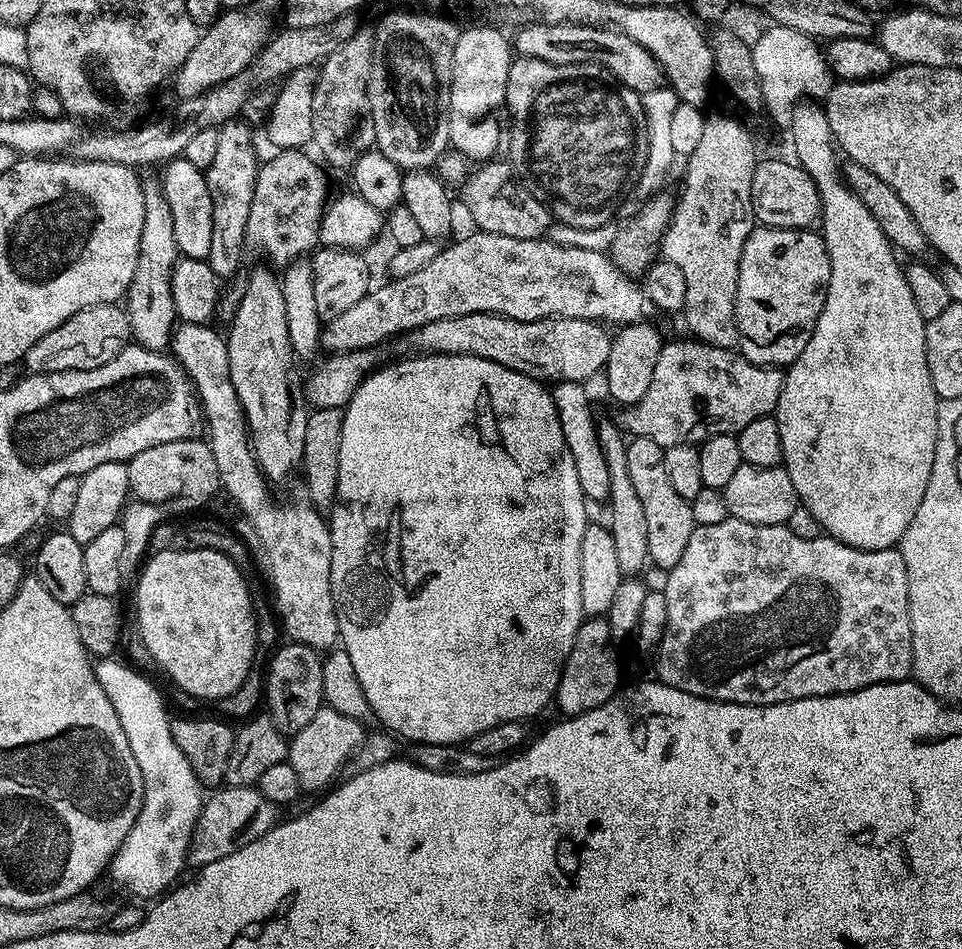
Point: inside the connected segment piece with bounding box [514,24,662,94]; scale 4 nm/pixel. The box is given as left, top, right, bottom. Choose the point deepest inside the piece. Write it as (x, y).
(638, 70)

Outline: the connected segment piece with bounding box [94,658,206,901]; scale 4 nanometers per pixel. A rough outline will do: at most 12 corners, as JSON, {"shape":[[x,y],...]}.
{"shape":[[97,659],[144,801],[106,872],[151,901],[181,879],[206,792],[159,690]]}

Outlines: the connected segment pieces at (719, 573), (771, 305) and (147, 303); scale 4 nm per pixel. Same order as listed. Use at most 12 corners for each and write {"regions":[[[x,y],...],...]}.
{"regions":[[[697,524],[659,679],[787,704],[912,676],[899,547]],[[753,228],[736,325],[752,344],[811,329],[830,258],[819,231]],[[159,183],[144,184],[138,266],[126,293],[135,341],[165,351],[178,324],[178,259]]]}

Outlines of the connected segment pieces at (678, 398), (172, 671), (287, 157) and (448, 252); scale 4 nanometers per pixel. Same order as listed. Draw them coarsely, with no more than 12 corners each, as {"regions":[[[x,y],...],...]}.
{"regions":[[[665,343],[634,427],[716,432],[771,416],[784,372]],[[158,552],[136,584],[144,648],[188,696],[234,694],[256,658],[245,573]],[[304,150],[256,169],[244,243],[272,266],[320,244],[316,188]],[[472,230],[321,327],[375,349],[462,314],[623,326],[654,312],[611,255]]]}

